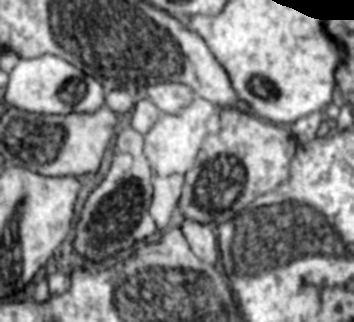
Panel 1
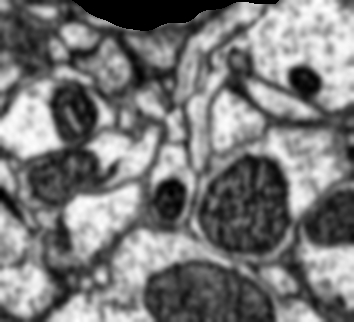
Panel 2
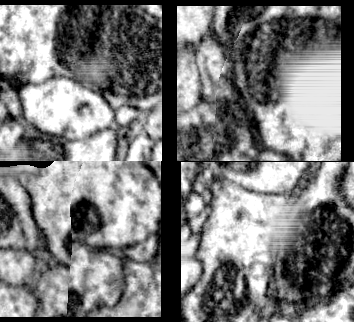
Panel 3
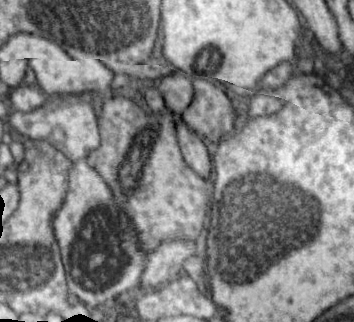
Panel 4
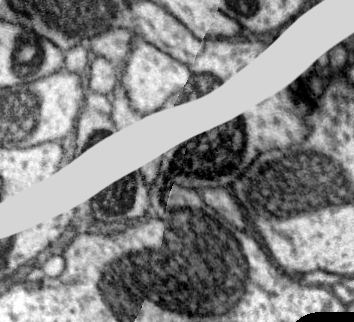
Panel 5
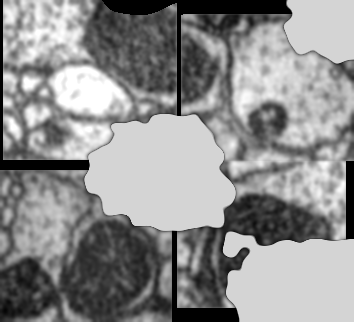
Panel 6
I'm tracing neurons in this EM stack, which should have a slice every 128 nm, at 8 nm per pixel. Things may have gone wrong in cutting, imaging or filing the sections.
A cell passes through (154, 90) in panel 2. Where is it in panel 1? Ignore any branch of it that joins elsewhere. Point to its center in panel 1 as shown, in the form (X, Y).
(169, 98)

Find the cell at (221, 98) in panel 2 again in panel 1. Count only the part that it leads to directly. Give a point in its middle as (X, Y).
(176, 140)

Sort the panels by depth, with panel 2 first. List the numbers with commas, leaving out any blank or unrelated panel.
2, 5, 1, 3, 6, 4

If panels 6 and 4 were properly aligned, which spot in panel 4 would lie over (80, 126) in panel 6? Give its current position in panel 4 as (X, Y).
(62, 104)

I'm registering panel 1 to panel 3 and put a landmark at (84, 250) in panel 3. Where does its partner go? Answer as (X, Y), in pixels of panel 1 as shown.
(248, 123)

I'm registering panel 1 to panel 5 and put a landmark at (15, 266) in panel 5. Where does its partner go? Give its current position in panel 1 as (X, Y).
(22, 264)

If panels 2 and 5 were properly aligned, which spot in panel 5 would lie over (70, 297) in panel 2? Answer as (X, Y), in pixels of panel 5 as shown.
(19, 276)

